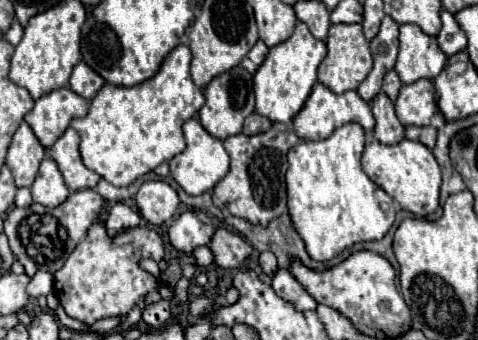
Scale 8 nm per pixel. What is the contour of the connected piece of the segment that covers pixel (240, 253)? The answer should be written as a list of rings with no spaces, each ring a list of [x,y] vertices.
[[[216,228],[208,248],[214,254],[214,264],[220,268],[234,268],[252,252],[250,244],[242,236],[228,232],[226,228]]]

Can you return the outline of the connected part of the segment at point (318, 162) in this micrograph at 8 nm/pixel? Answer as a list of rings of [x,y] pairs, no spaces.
[[[348,122],[336,128],[326,140],[302,140],[288,152],[288,210],[314,260],[326,262],[356,242],[382,240],[394,224],[394,198],[374,184],[360,168],[364,144],[364,128],[358,122]]]

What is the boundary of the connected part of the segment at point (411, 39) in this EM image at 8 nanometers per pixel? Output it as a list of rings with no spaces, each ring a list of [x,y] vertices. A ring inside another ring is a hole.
[[[400,24],[400,50],[394,68],[404,84],[438,76],[446,60],[448,56],[438,48],[434,36],[424,34],[416,24]]]

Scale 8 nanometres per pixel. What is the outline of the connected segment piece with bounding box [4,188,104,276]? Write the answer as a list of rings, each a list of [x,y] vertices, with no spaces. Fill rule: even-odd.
[[[76,190],[60,206],[46,208],[42,204],[32,204],[28,208],[10,208],[4,220],[4,234],[8,236],[10,250],[14,258],[24,266],[28,276],[38,270],[56,272],[68,260],[70,252],[86,236],[90,224],[98,218],[102,210],[102,196],[96,190]]]

